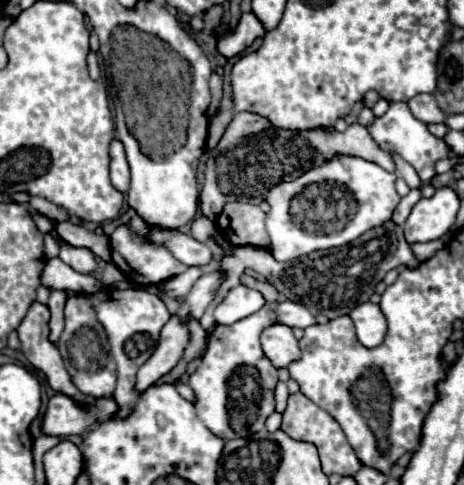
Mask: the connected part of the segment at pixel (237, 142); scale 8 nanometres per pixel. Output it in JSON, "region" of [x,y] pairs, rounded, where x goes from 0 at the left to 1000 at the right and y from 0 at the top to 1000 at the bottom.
{"region":[[[511,231],[489,260],[472,301],[472,322],[463,322],[468,346],[446,346],[442,375],[429,400],[429,433],[450,454],[463,454],[476,441],[476,429],[494,412],[519,412],[537,421],[563,421],[575,396],[601,375],[627,375],[653,355],[688,342],[683,334],[705,334],[718,322],[769,322],[791,334],[808,334],[834,355],[851,355],[851,334],[838,313],[825,313],[813,293],[800,285],[787,260],[756,256],[744,272],[726,268],[675,268],[675,272],[623,272],[597,268],[580,247],[541,235]]]}

